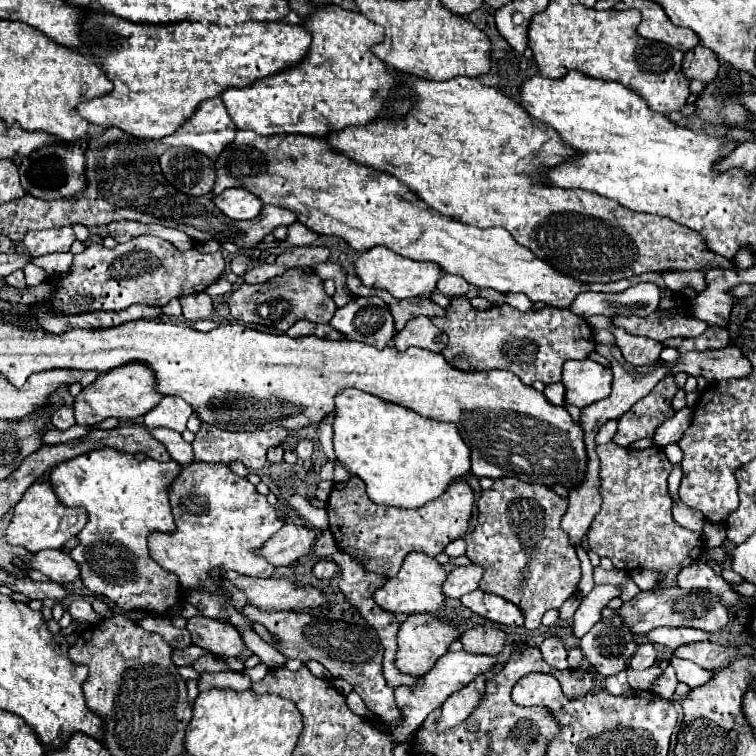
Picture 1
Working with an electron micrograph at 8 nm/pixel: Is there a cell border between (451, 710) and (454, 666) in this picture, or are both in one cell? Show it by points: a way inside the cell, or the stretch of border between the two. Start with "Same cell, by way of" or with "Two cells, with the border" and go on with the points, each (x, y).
Two cells, with the border (439, 709), (442, 703), (445, 703), (445, 700), (451, 694), (454, 694), (454, 691), (459, 691), (462, 687), (467, 686), (478, 675), (488, 675)

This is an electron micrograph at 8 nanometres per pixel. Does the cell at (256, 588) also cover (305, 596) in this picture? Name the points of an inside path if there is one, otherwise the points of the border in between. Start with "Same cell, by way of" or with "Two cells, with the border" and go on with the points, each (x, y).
Same cell, by way of (288, 601)

